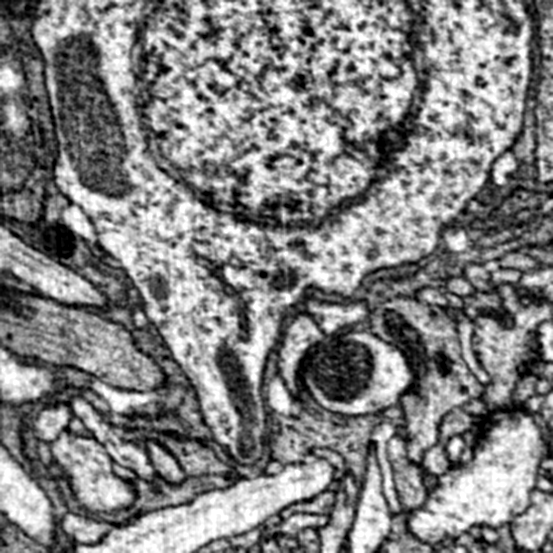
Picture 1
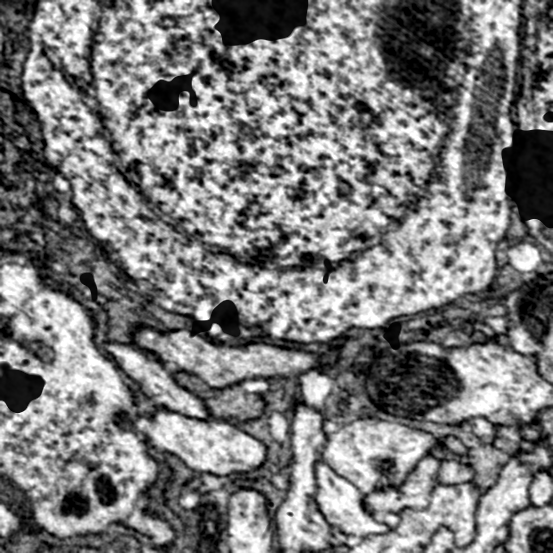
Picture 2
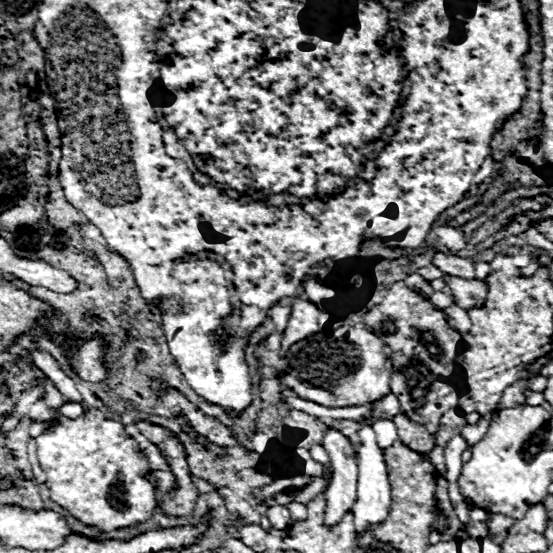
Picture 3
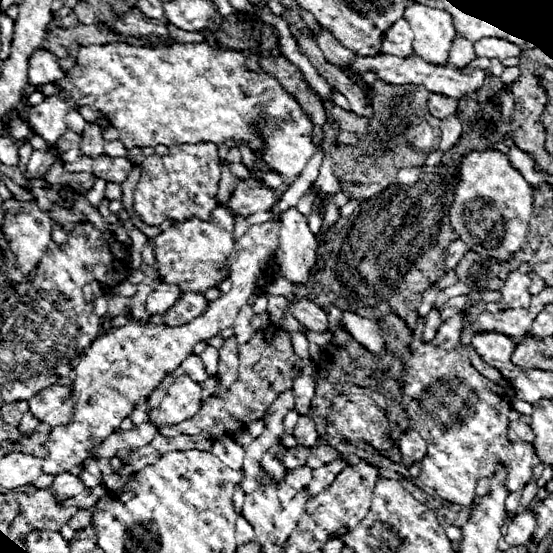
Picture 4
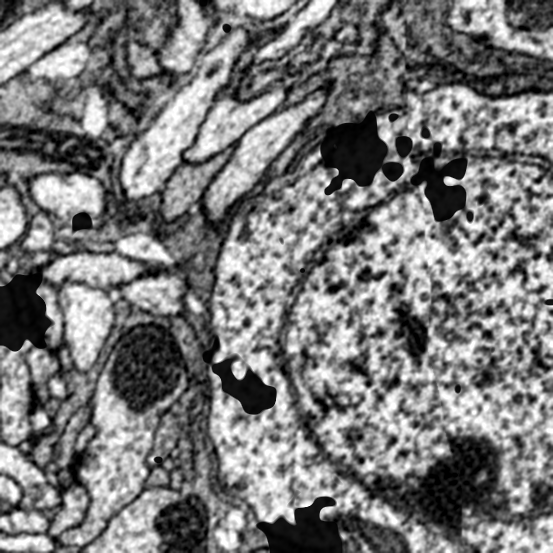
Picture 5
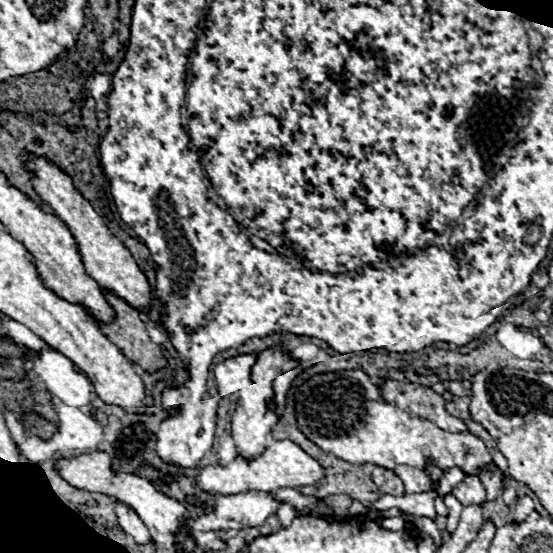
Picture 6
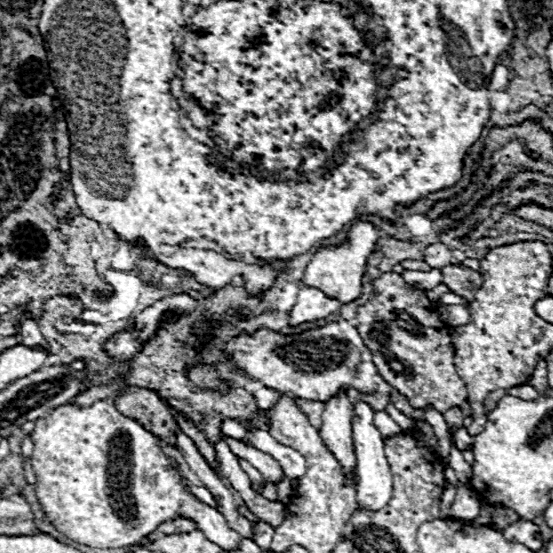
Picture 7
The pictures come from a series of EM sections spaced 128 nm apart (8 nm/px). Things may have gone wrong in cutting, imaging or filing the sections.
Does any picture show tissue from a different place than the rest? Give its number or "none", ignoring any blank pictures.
4

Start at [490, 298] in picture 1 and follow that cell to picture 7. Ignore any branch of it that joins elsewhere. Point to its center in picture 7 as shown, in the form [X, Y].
[461, 281]

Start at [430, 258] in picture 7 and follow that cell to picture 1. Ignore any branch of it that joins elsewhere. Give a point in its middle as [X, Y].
[476, 275]

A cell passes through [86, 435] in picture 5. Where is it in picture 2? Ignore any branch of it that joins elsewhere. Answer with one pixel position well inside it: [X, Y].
[482, 428]

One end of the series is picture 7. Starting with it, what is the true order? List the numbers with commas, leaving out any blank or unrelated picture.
7, 3, 1, 6, 5, 2

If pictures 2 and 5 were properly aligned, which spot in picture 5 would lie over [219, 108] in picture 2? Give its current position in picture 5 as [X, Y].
[453, 261]

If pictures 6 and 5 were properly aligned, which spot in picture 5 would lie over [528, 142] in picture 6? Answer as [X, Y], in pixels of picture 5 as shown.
[445, 532]

